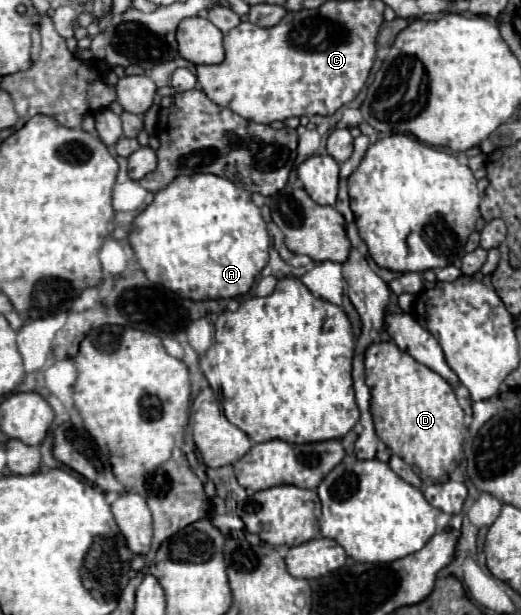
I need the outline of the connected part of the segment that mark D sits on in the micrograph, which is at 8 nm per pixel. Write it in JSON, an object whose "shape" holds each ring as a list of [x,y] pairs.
{"shape":[[[378,342],[378,344],[368,346],[366,384],[372,394],[370,412],[374,418],[374,428],[376,428],[378,438],[392,448],[390,450],[392,454],[400,456],[406,464],[410,464],[424,484],[444,482],[460,464],[462,442],[464,442],[464,412],[458,406],[458,400],[450,384],[442,376],[438,376],[436,372],[416,362],[406,352],[402,352],[394,342]]]}

